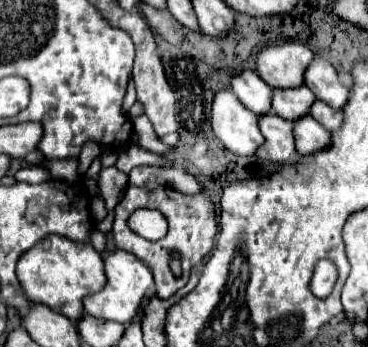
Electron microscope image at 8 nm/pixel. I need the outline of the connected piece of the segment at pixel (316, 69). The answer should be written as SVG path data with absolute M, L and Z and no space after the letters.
M315 57L315 61L309 65L305 73L305 85L315 93L319 101L335 109L343 109L349 99L349 89L341 85L337 71L329 61L321 57Z

